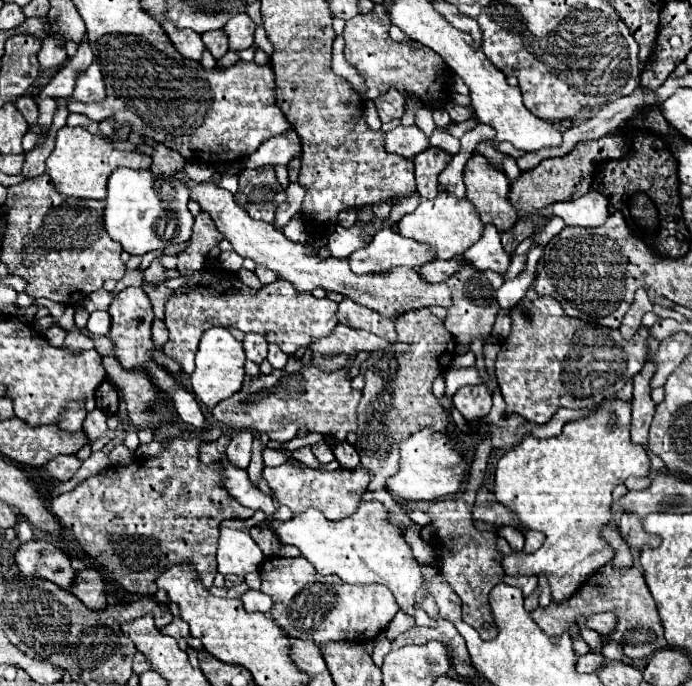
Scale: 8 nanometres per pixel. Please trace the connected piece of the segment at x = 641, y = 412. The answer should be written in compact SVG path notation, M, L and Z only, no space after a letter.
M644 365L644 369L634 375L632 397L632 441L644 449L648 449L648 429L656 407L650 399L650 375L654 375L654 365Z

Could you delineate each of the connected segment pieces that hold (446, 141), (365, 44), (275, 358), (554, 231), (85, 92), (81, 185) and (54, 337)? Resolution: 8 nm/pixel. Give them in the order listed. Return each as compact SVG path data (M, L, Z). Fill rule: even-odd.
M436 129L436 131L432 133L430 145L432 145L432 147L438 147L438 149L444 149L444 151L450 153L450 155L458 153L458 149L460 149L460 141L454 139L452 135L448 135L448 133L442 131L442 129Z
M376 5L370 13L346 21L346 29L342 33L346 39L344 57L364 77L368 99L376 99L390 87L398 87L398 91L402 91L404 95L416 95L422 103L446 101L450 97L450 81L448 73L442 71L444 61L428 47L414 49L406 43L392 41L388 37L388 29L390 19L386 15L386 7Z
M276 343L268 345L268 361L272 363L274 369L282 369L286 365L286 359L288 359L288 355L282 353L282 349Z
M554 215L554 217L550 219L550 223L542 229L542 235L538 235L538 239L534 239L534 245L540 245L540 243L544 245L544 243L548 243L554 235L558 235L558 231L560 231L562 227L566 227L566 223L564 223L560 217Z
M92 63L86 71L82 71L82 75L78 75L78 83L72 97L82 103L100 103L106 99L106 85L98 63Z
M64 125L56 133L56 145L46 159L46 173L52 177L54 189L68 197L82 197L82 199L104 199L106 197L106 179L110 171L116 167L130 167L130 169L148 169L152 163L150 157L136 153L136 151L116 151L110 143L100 139L98 135L88 133L84 127L68 127Z
M52 325L50 329L46 329L46 339L48 339L52 345L56 345L56 347L62 347L64 337L66 337L66 331L64 331L62 327L58 327L58 325Z

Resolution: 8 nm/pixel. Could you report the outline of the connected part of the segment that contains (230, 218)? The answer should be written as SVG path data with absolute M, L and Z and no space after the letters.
M176 171L174 177L184 181L190 187L190 199L200 203L200 209L212 217L218 231L232 243L232 249L240 257L250 257L256 263L266 265L268 269L276 271L280 279L290 281L294 287L298 287L298 291L312 291L316 287L324 287L326 291L342 293L344 297L354 299L356 303L370 307L382 315L406 313L406 311L428 307L428 305L440 305L440 307L450 305L450 289L446 289L444 283L422 281L418 271L414 269L394 267L386 275L354 275L346 259L338 261L338 259L328 257L326 261L318 261L316 251L312 251L308 245L292 243L274 225L264 223L264 221L254 221L242 207L238 207L238 203L234 203L234 197L230 191L220 189L218 185L210 181L196 183L184 171Z

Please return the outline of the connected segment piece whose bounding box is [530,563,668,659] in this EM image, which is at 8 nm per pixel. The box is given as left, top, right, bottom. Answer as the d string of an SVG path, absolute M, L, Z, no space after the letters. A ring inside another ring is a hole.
M608 563L608 565L600 567L594 575L590 575L588 581L568 599L568 603L562 603L562 605L550 603L548 607L534 609L530 615L532 615L534 623L546 635L562 635L562 633L570 631L572 625L576 625L578 615L592 617L594 613L604 613L604 611L614 613L618 617L618 623L616 623L614 633L600 635L600 639L602 639L602 643L614 641L614 643L622 645L626 657L644 659L644 657L652 655L654 651L668 647L668 643L664 639L664 631L660 629L660 617L658 617L656 603L646 587L642 571L634 569L634 567L616 569L614 565Z

